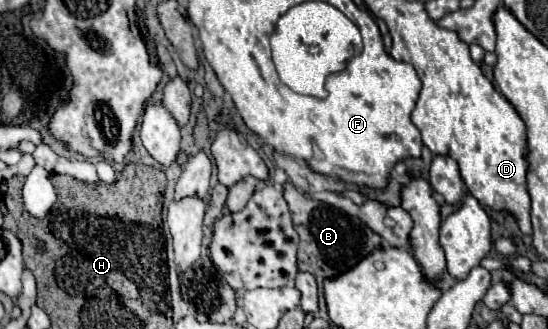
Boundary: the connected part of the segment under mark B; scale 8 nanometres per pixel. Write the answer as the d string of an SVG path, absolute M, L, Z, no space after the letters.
M291 182L283 184L283 196L293 214L293 226L301 238L299 252L297 252L299 270L315 276L315 280L319 284L319 294L323 294L323 278L345 272L349 266L353 266L355 262L365 258L365 254L369 254L381 246L381 236L377 232L373 232L357 216L345 214L339 208L325 206L321 202L307 198Z

